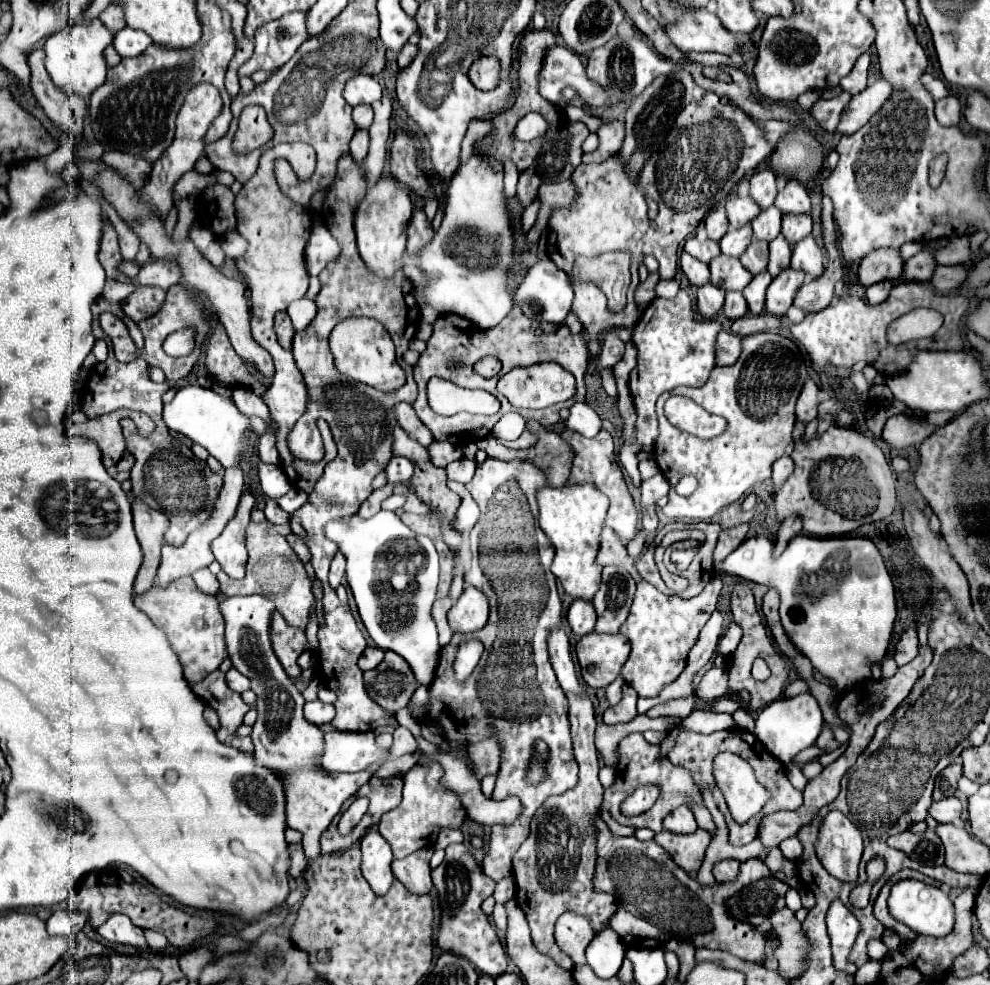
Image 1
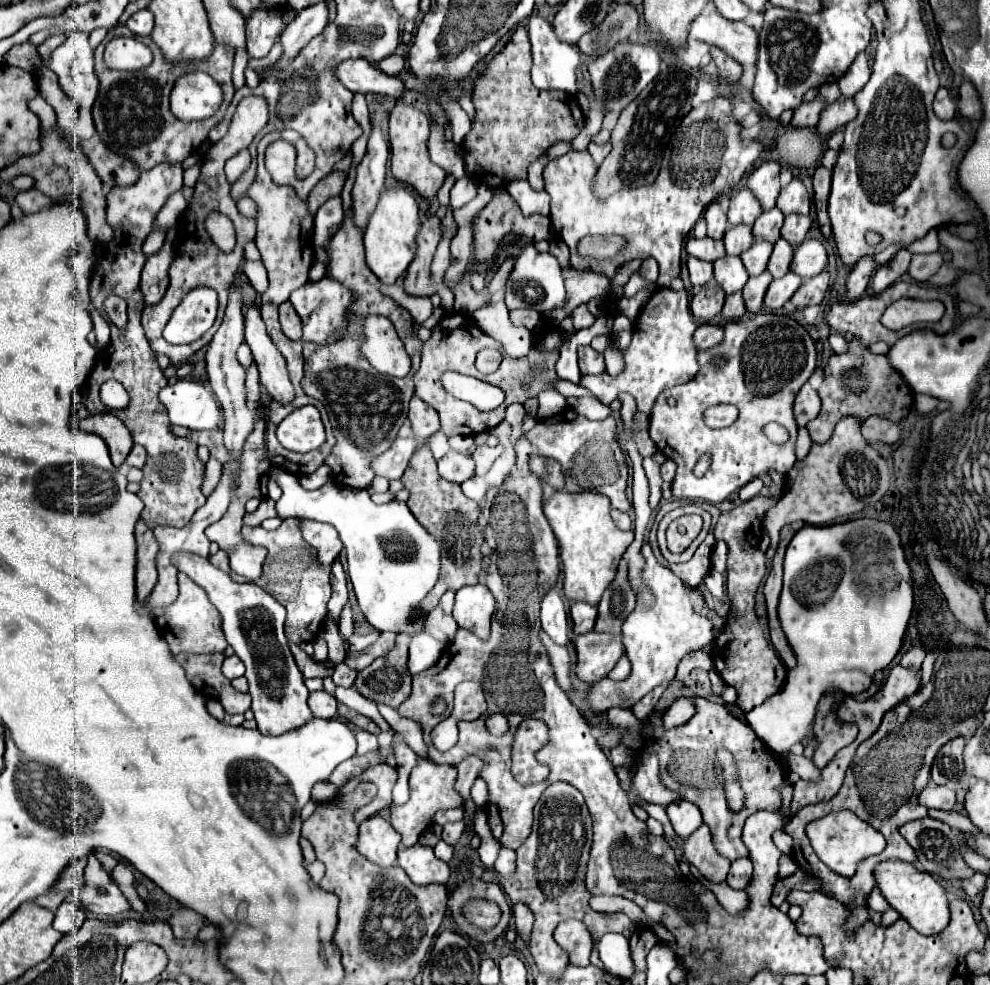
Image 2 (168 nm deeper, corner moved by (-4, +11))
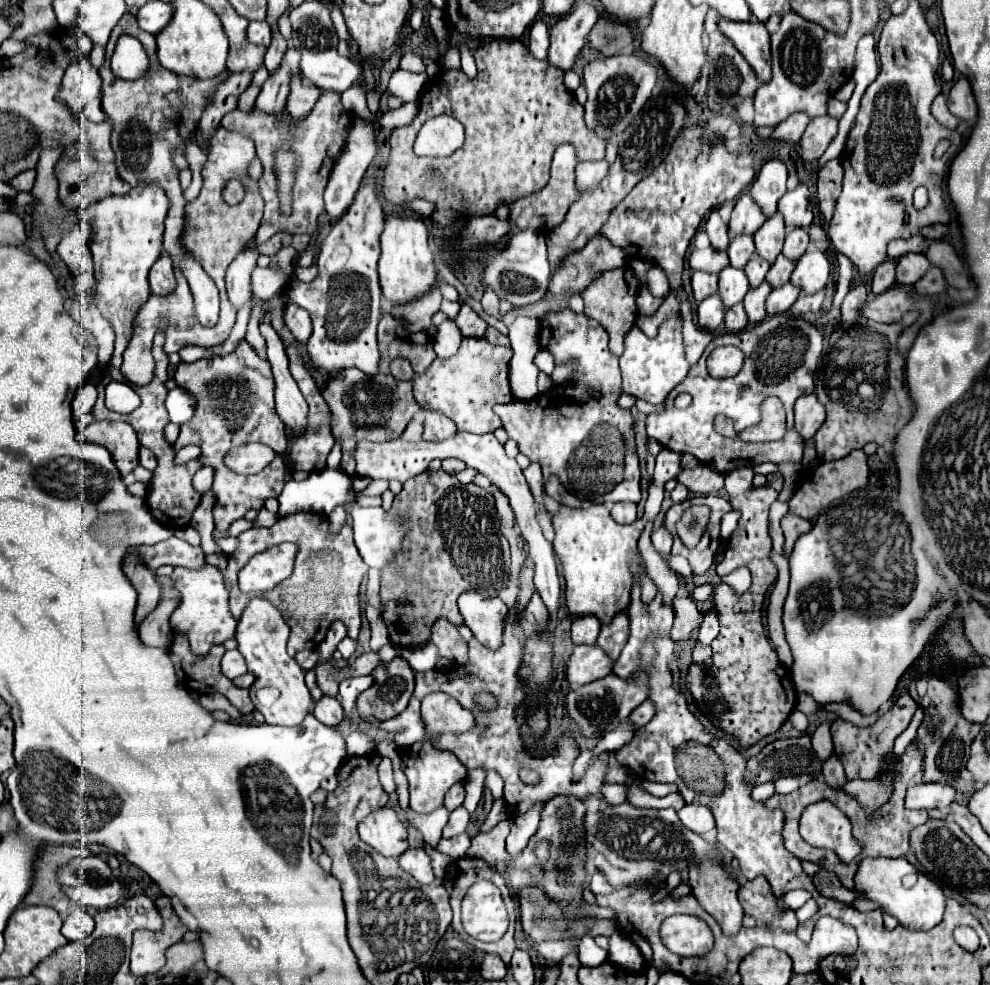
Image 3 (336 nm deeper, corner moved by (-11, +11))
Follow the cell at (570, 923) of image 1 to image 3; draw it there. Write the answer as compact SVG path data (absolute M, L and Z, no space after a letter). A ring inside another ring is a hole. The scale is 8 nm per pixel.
M584 936L580 940L580 944L578 944L580 964L584 964L584 966L600 966L600 964L604 964L606 956L608 956L608 952L598 948L592 936Z

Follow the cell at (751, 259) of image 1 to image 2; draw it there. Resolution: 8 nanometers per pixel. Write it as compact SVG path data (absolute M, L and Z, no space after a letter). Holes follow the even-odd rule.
M763 240L753 242L753 246L747 252L741 254L741 260L743 260L743 266L745 266L747 274L749 276L759 276L767 268L771 252L773 252L773 244L765 244Z

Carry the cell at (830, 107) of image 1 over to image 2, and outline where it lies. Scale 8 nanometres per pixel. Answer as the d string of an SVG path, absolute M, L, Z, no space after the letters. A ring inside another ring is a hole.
M815 98L811 102L803 102L795 112L793 112L793 118L791 118L791 124L797 126L797 128L813 128L819 120L819 114L821 110L825 108L827 104L821 100L821 98Z

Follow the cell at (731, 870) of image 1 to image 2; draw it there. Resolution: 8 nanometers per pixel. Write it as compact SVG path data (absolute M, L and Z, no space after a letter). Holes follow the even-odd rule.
M739 858L731 864L731 870L729 870L729 876L727 876L727 884L733 888L733 890L745 890L749 888L753 880L753 864L749 858Z

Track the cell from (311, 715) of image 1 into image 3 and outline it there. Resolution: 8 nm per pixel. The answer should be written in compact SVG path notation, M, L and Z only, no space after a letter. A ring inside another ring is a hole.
M322 696L322 698L316 702L312 714L314 714L320 722L324 722L324 724L328 724L328 726L336 726L336 724L340 724L342 718L344 718L342 704L340 704L334 696Z

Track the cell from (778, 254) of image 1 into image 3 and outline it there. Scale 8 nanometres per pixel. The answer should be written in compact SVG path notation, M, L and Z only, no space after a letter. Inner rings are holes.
M780 254L780 256L776 258L776 262L772 264L766 280L768 280L774 288L778 288L778 286L782 286L782 284L786 284L786 282L790 280L792 268L794 268L794 262L792 262L792 260L786 260L786 256Z

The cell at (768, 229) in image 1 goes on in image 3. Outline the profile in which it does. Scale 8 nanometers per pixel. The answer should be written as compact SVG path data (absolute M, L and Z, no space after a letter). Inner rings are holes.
M776 212L776 216L768 218L762 224L762 228L754 234L754 242L756 242L756 252L772 264L776 256L782 252L784 244L784 218L780 216L780 212Z

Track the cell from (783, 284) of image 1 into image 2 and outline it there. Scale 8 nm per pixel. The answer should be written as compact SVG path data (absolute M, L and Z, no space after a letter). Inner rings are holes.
M787 272L783 278L773 280L765 294L765 308L769 310L783 308L783 304L797 292L799 286L801 286L801 278L795 276L793 272Z

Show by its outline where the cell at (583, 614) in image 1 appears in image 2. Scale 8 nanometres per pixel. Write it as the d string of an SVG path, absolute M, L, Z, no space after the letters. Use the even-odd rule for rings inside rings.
M575 602L571 606L571 620L573 620L573 634L587 634L593 630L597 618L597 608L587 602Z

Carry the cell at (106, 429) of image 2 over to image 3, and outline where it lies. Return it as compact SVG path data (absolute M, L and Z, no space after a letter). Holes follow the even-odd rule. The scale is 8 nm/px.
M92 422L82 430L86 442L102 444L114 458L120 474L126 476L138 466L136 430L126 422Z

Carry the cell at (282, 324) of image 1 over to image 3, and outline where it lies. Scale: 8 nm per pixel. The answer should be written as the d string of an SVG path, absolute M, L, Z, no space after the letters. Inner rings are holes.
M290 302L284 310L284 322L288 326L288 330L294 334L294 338L298 342L306 342L312 334L312 324L310 324L310 316L304 308L300 308L298 304Z

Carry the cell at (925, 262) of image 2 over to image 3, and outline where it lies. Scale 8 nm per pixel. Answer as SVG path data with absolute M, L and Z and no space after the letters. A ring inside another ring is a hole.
M904 254L898 262L898 268L896 268L896 280L898 284L916 284L930 268L930 260L924 256L924 254Z

